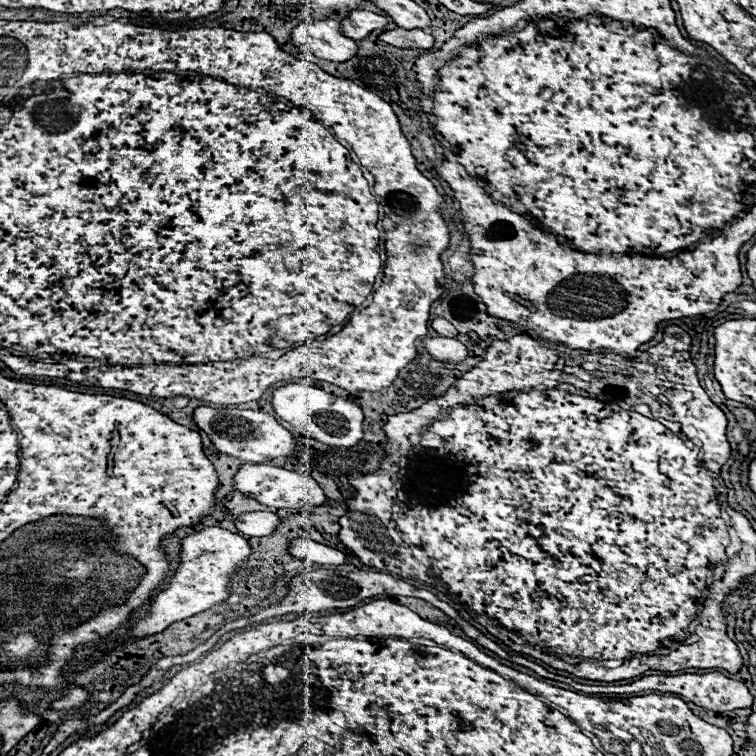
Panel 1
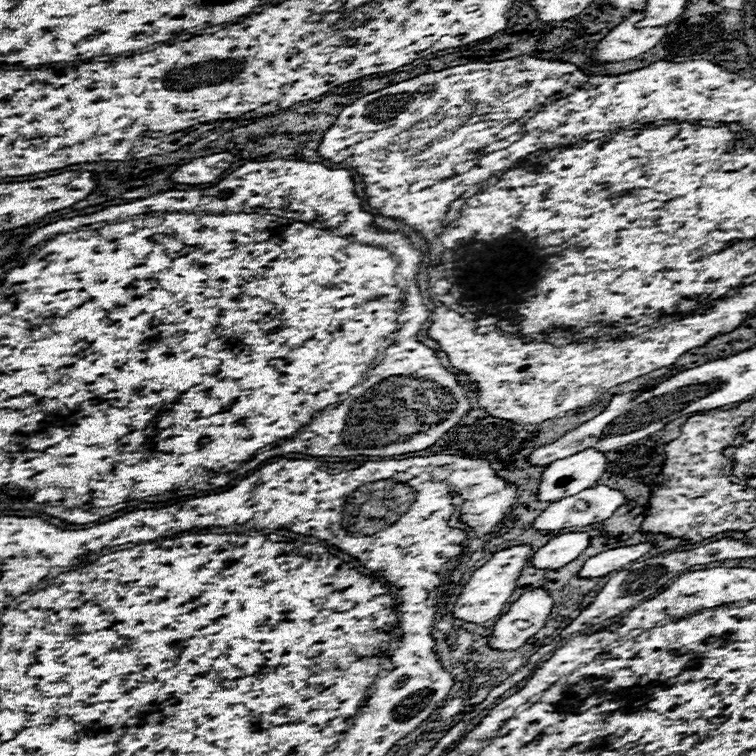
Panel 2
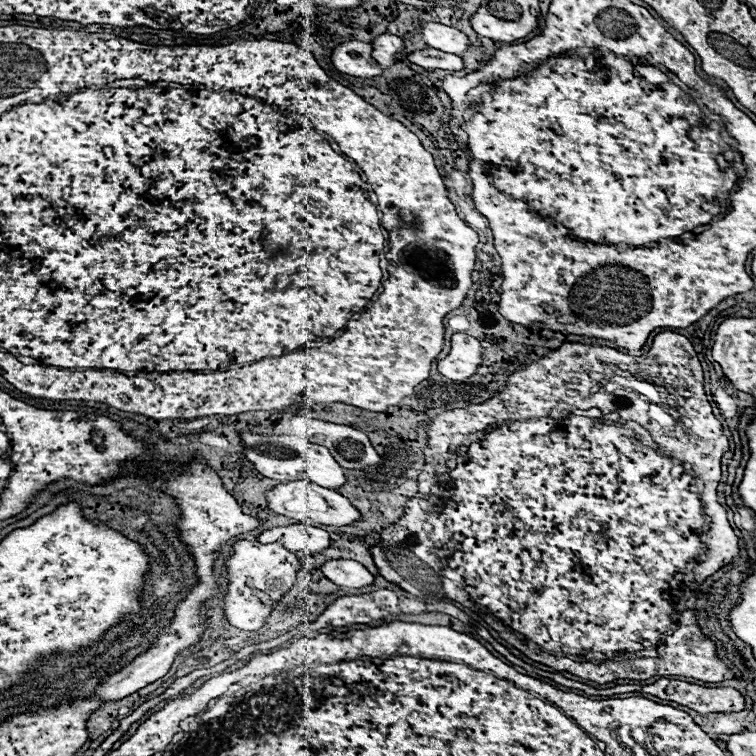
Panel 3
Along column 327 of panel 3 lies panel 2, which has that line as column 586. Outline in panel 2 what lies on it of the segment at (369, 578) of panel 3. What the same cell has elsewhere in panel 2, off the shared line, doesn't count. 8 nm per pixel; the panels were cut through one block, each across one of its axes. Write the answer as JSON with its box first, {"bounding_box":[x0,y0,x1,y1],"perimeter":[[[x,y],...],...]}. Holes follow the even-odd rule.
{"bounding_box":[580,542,654,578],"perimeter":[[[642,542],[642,544],[634,544],[634,546],[622,546],[622,548],[612,548],[606,552],[600,552],[596,556],[592,556],[580,570],[582,578],[596,578],[596,576],[606,576],[630,562],[634,562],[636,558],[644,556],[646,552],[650,552],[654,548],[654,542]]]}

